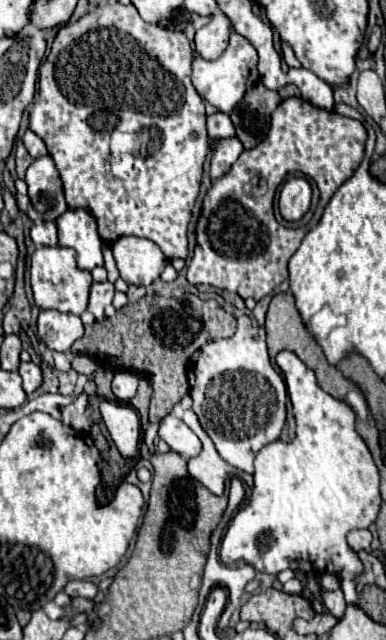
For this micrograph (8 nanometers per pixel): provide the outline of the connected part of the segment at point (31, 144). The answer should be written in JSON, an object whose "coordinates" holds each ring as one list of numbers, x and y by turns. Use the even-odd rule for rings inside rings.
{"coordinates":[[28,129,28,131,24,133,22,141,24,141,24,147,28,149,28,153,30,153,34,159,36,159,36,157,42,157,42,155,48,155,44,141,42,141,34,131]]}

